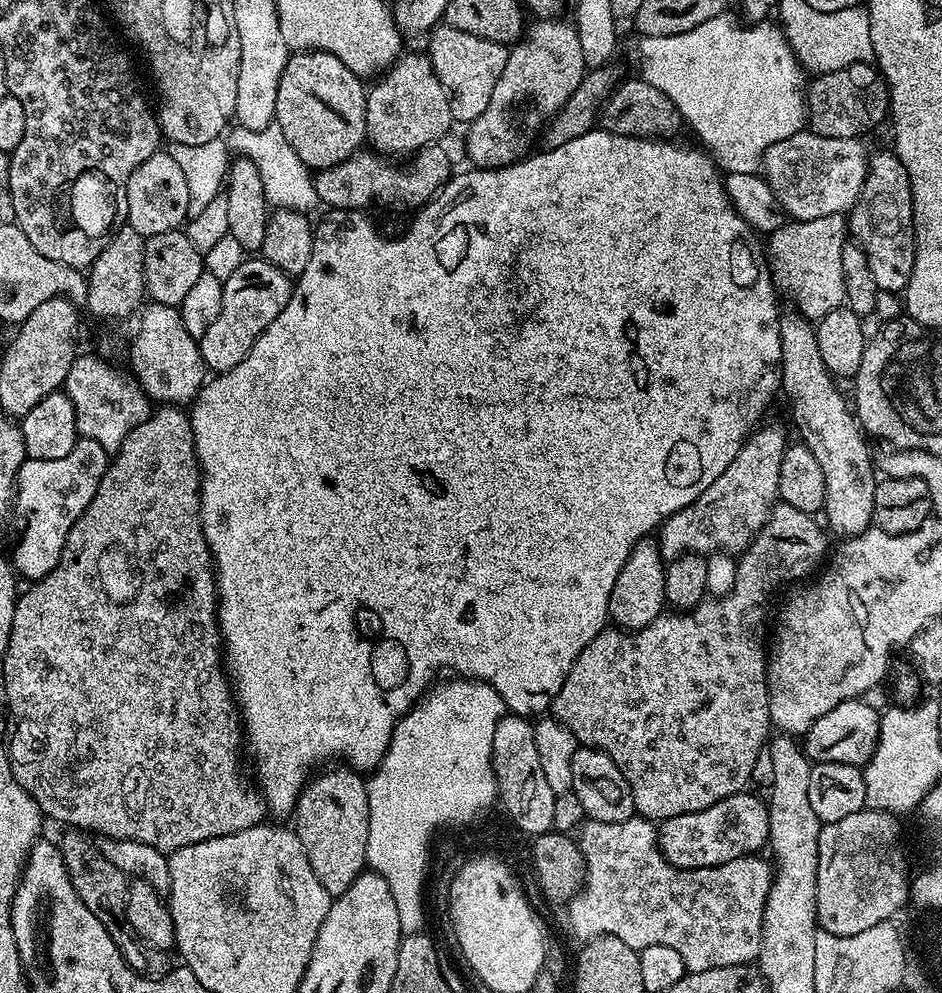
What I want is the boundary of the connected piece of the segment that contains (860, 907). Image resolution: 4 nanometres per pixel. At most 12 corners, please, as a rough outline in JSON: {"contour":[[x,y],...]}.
{"contour":[[900,824],[823,825],[816,919],[853,936],[910,900]]}

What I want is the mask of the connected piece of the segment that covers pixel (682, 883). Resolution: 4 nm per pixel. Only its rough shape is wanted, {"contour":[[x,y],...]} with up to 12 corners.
{"contour":[[585,819],[580,942],[752,964],[774,875],[675,868],[657,825]]}

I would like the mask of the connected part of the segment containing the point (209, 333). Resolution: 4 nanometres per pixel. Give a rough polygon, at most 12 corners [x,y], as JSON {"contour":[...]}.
{"contour":[[263,258],[226,278],[198,338],[207,371],[238,366],[282,314],[293,281]]}

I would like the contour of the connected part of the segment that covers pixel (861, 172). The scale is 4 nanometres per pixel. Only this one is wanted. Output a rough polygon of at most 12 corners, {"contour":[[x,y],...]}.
{"contour":[[795,132],[762,175],[792,220],[852,211],[863,139]]}

